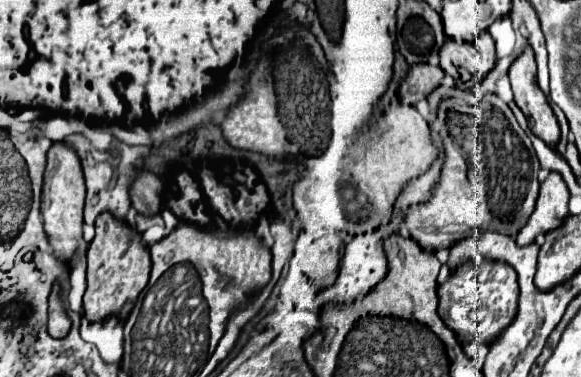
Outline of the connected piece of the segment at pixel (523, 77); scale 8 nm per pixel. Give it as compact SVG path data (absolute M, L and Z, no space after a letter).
M529 46L511 64L509 80L515 102L523 110L531 132L547 144L555 146L559 140L559 124L545 94L537 88L537 68L533 50Z

